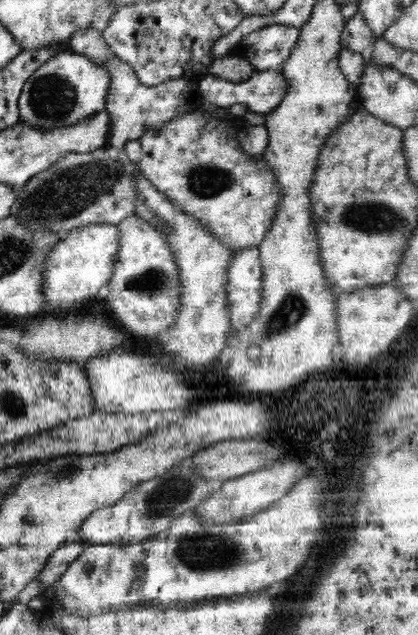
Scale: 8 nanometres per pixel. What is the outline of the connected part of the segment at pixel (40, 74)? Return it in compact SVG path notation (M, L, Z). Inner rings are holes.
M70 50L50 58L23 85L19 99L20 121L32 127L52 129L72 125L104 110L111 77L107 65Z

